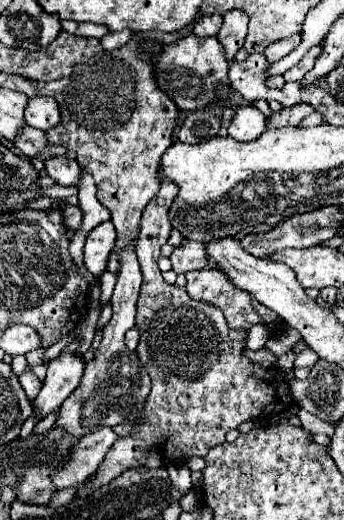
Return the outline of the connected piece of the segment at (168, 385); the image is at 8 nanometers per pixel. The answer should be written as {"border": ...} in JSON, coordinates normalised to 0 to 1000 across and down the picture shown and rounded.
{"border":[[[471,348],[465,367],[413,410],[395,475],[419,529],[395,602],[395,629],[407,637],[395,679],[442,729],[442,752],[390,833],[343,840],[285,910],[233,940],[227,956],[250,956],[273,940],[314,933],[378,898],[471,898],[558,875],[593,879],[616,860],[657,848],[669,825],[756,798],[808,798],[849,775],[843,740],[802,710],[767,713],[703,683],[715,667],[709,637],[674,637],[628,590],[564,579],[541,556],[477,540],[453,502],[500,440],[494,394],[506,379],[517,379],[517,356]]]}

